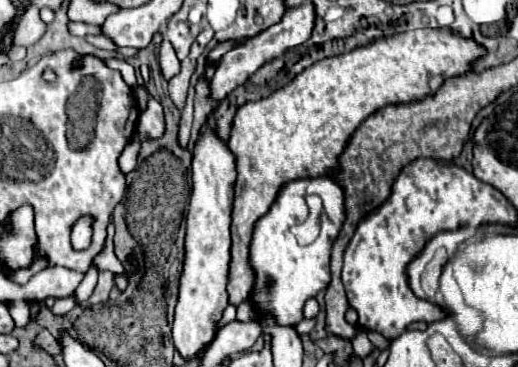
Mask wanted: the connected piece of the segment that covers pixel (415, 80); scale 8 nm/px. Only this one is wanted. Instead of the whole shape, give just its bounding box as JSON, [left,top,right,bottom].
[226,28,484,306]

